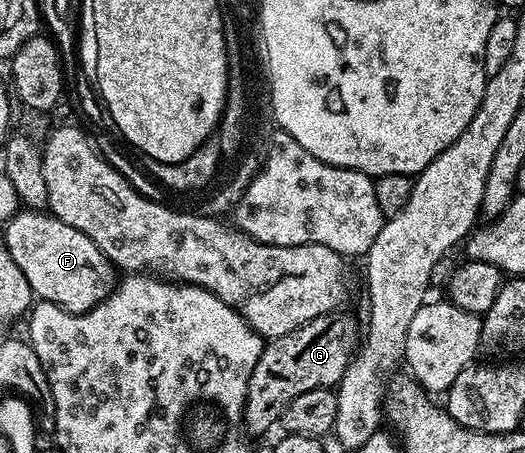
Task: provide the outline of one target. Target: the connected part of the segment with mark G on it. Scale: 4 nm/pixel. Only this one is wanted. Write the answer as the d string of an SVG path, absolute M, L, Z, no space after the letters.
M343 313L313 317L313 321L293 329L293 333L285 333L281 337L264 342L261 357L257 357L257 365L253 365L253 373L249 377L243 406L243 426L248 436L263 435L274 423L276 426L282 420L285 409L289 401L293 401L293 397L301 397L301 393L309 393L309 389L318 387L334 388L341 381L345 369L356 354L357 343L355 345L354 317L339 314Z

